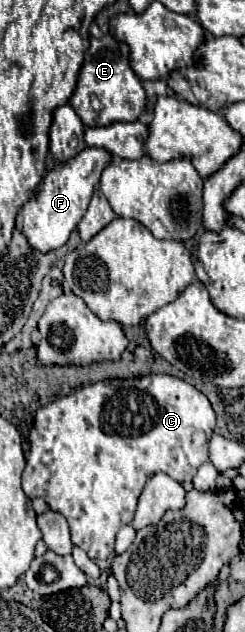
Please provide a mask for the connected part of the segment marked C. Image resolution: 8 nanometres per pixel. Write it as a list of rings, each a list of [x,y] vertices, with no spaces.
[[[157,373],[157,375],[143,375],[143,377],[131,377],[131,379],[105,379],[105,381],[87,385],[87,387],[83,387],[81,391],[77,391],[73,395],[55,399],[53,403],[49,403],[49,405],[45,405],[37,411],[35,425],[31,427],[31,433],[29,433],[31,449],[29,449],[29,455],[27,455],[27,467],[23,471],[23,491],[31,499],[35,499],[35,497],[45,499],[53,511],[59,511],[71,527],[73,545],[81,547],[91,559],[101,559],[103,561],[113,553],[117,531],[133,521],[133,513],[135,513],[135,507],[137,507],[137,497],[141,495],[141,489],[145,487],[145,481],[149,477],[153,477],[153,473],[167,473],[169,477],[173,477],[179,483],[191,481],[193,475],[197,473],[197,469],[205,461],[209,461],[209,437],[213,435],[213,429],[215,429],[215,411],[213,411],[209,399],[201,391],[197,391],[191,383],[187,383],[179,377]]]

